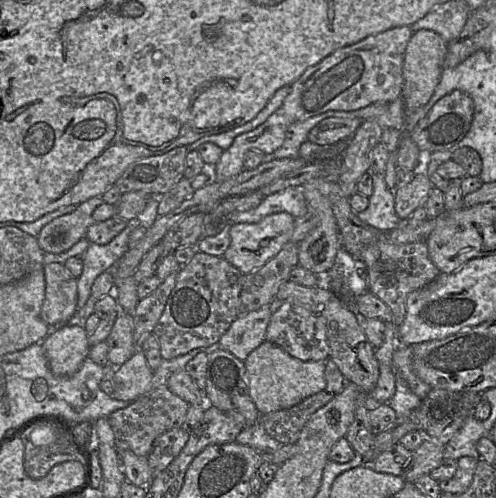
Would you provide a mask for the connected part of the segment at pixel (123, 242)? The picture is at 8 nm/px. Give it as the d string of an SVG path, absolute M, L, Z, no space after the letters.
M128 222L126 228L107 244L100 245L90 242L86 251L79 256L83 261L83 271L77 279L77 309L67 324L85 328L87 318L83 317L84 306L91 296L92 285L101 273L109 271L112 265L128 250L128 240L132 228L133 223Z

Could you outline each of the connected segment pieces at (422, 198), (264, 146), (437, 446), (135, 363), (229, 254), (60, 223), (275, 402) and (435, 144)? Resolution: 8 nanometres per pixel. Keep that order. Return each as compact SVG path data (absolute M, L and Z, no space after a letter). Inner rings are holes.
M414 171L413 180L394 190L395 212L401 220L409 218L420 206L424 206L431 189L434 187L423 172Z
M399 26L373 34L339 48L307 68L291 84L290 93L283 104L255 129L238 135L232 145L223 151L218 162L208 168L211 180L222 182L241 173L244 156L252 148L271 155L283 144L288 127L297 121L322 114L329 110L353 111L374 103L389 103L401 96L403 86L403 61L407 43L413 31L410 26Z
M425 437L419 447L413 451L411 469L403 475L405 481L413 482L438 467L444 459L444 448L445 445Z
M137 350L120 367L114 367L112 397L127 402L134 402L150 392L154 372L149 367L142 350Z
M277 212L265 216L257 223L236 223L230 228L230 245L223 258L244 275L249 274L276 256L290 241L295 218L287 212Z
M94 196L86 201L77 205L77 208L68 214L62 215L58 218L55 218L48 224L46 224L40 231L37 236L38 244L40 248L47 253L59 254L69 250L75 243L77 243L81 238L86 238L86 232L88 228L101 221L105 221L111 218L115 214L115 205L106 203L101 196Z
M268 341L254 349L243 362L249 394L260 415L289 409L326 387L326 361L302 361Z
M454 90L433 105L427 115L410 132L410 136L420 150L427 150L430 153L450 150L453 153L469 131L473 114L474 103L472 98L461 90Z

